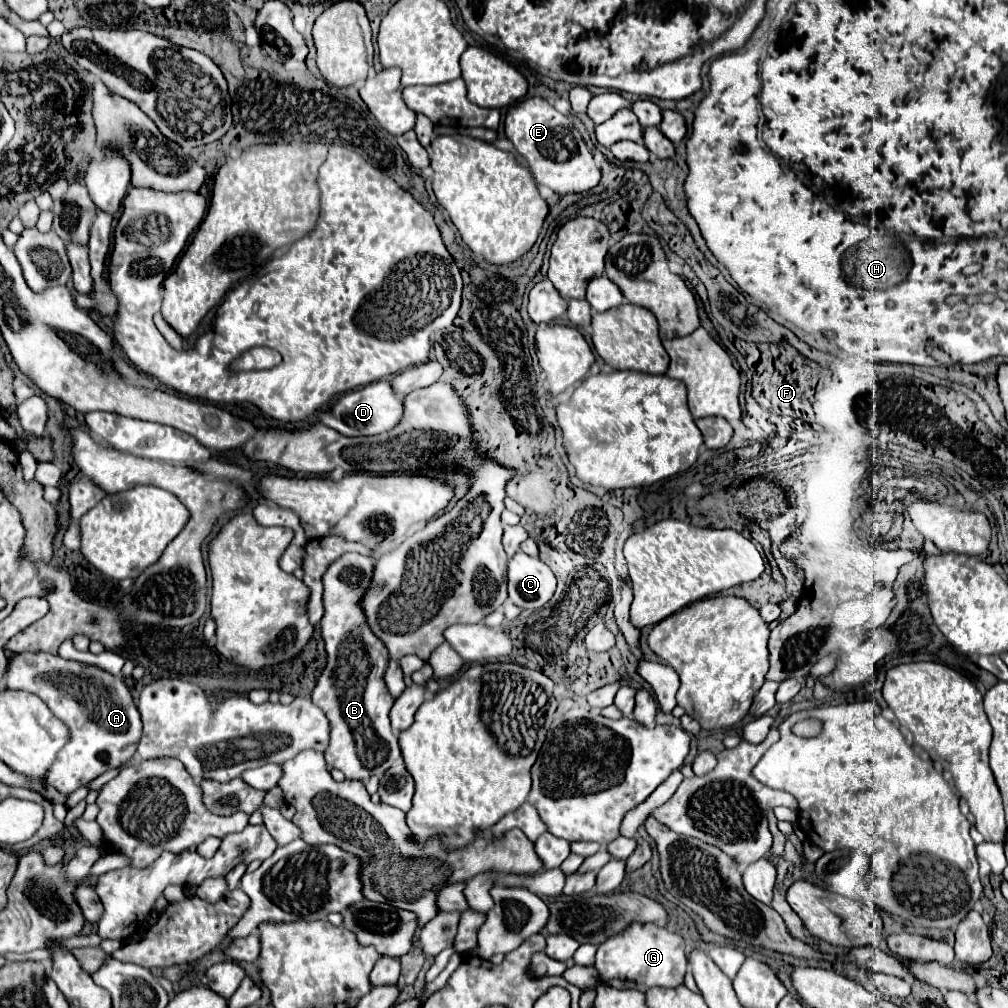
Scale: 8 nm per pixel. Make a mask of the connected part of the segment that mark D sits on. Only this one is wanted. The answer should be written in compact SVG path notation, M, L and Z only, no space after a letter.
M379 380L365 388L343 394L327 412L319 412L317 418L321 424L337 430L343 436L373 436L391 430L399 422L401 414L403 414L401 398L395 396L387 380Z

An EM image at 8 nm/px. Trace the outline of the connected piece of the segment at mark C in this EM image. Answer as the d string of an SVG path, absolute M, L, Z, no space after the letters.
M517 552L509 560L507 592L515 606L529 610L543 608L551 600L555 586L557 580L551 568L539 558L527 556L525 552Z

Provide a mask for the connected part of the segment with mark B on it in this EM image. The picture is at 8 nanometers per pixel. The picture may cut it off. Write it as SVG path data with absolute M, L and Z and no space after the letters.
M347 552L323 574L325 614L321 634L327 648L327 668L311 694L311 700L325 712L331 726L329 748L325 750L327 766L357 780L381 776L401 756L387 716L395 702L383 680L389 652L369 628L361 608L361 600L373 578L373 568L375 562L371 556Z

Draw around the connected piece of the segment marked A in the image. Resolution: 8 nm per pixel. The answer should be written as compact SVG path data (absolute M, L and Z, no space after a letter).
M19 652L9 658L3 684L21 686L21 690L39 696L71 730L71 742L57 754L47 776L71 780L71 788L77 790L105 770L133 762L141 740L141 718L133 694L121 676L49 652Z

